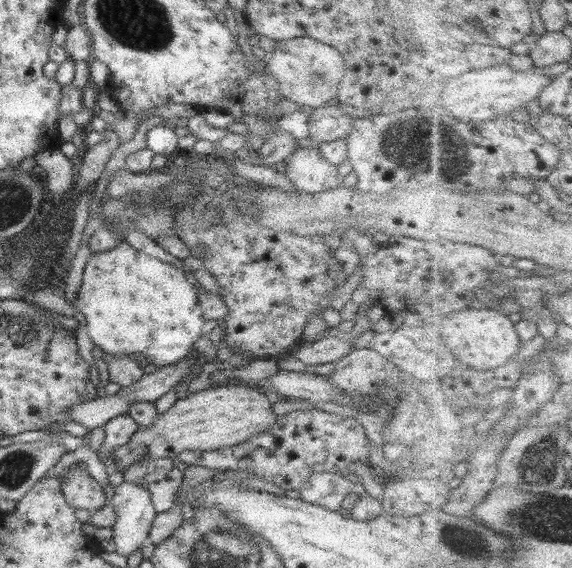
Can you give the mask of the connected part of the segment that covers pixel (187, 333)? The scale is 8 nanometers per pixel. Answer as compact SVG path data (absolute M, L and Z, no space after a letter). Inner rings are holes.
M126 242L103 252L91 252L83 272L77 293L75 309L85 319L87 336L93 345L107 354L129 355L146 358L148 364L164 367L193 353L191 346L202 336L201 326L205 319L197 302L195 286L185 279L183 272L175 267L133 249Z

